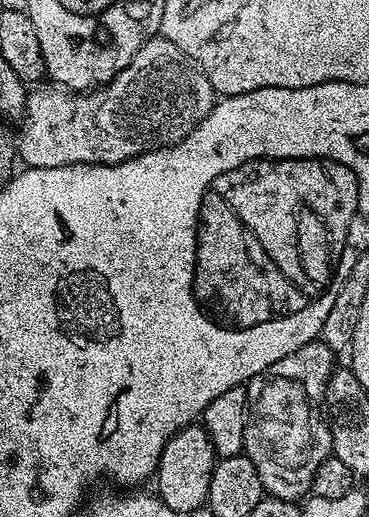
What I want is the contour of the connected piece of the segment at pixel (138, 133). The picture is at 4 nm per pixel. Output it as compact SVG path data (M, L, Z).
M155 37L149 39L147 43L136 53L136 57L132 57L132 61L123 69L111 83L105 87L99 87L85 93L75 93L65 89L59 89L57 86L38 85L33 88L26 96L26 110L21 116L22 136L16 139L16 150L20 156L21 162L26 167L59 167L60 165L76 165L77 163L123 163L132 157L142 155L145 151L158 151L162 147L171 147L173 143L179 143L188 133L192 133L192 129L196 125L200 125L200 121L204 121L204 117L208 117L208 113L214 108L216 102L216 92L214 87L208 81L208 77L182 52L176 45L172 45L172 41Z

